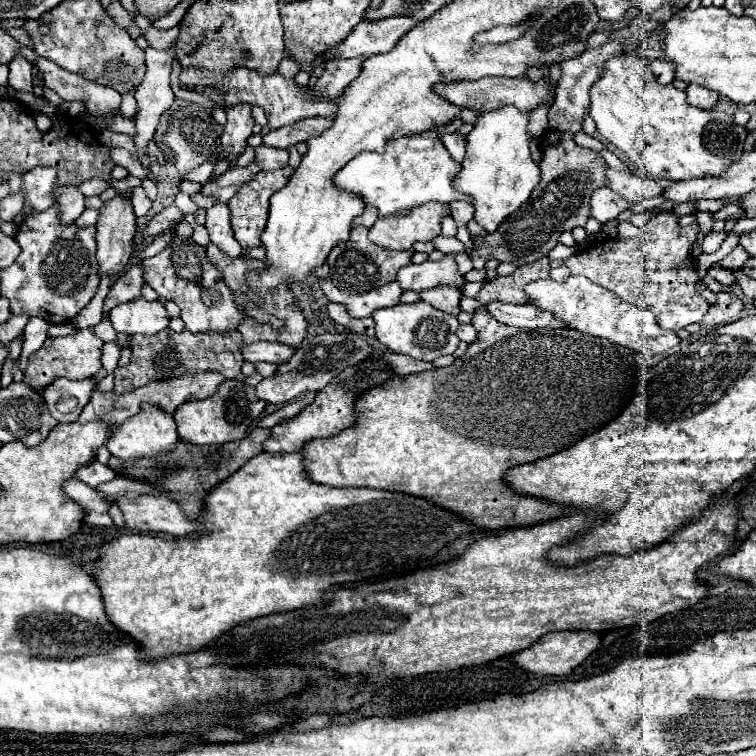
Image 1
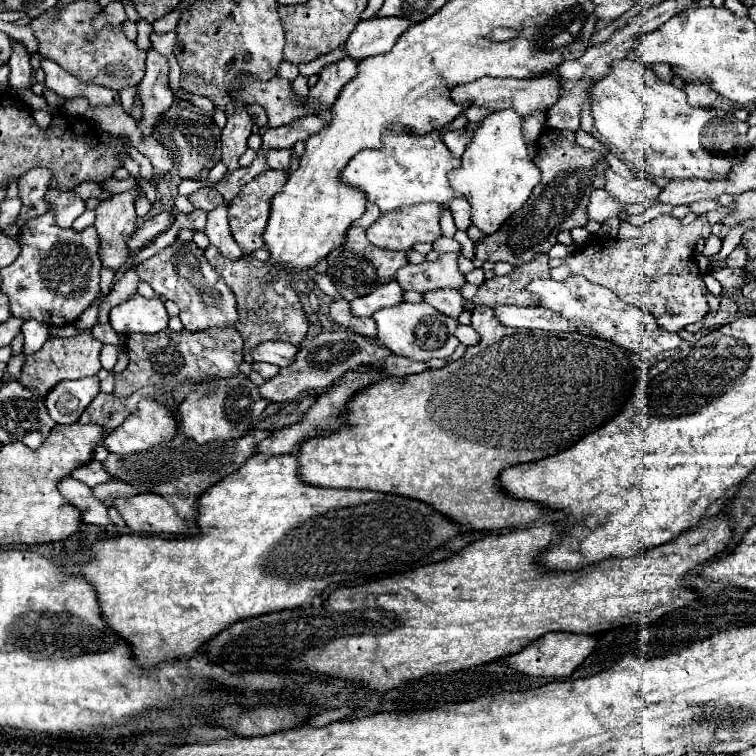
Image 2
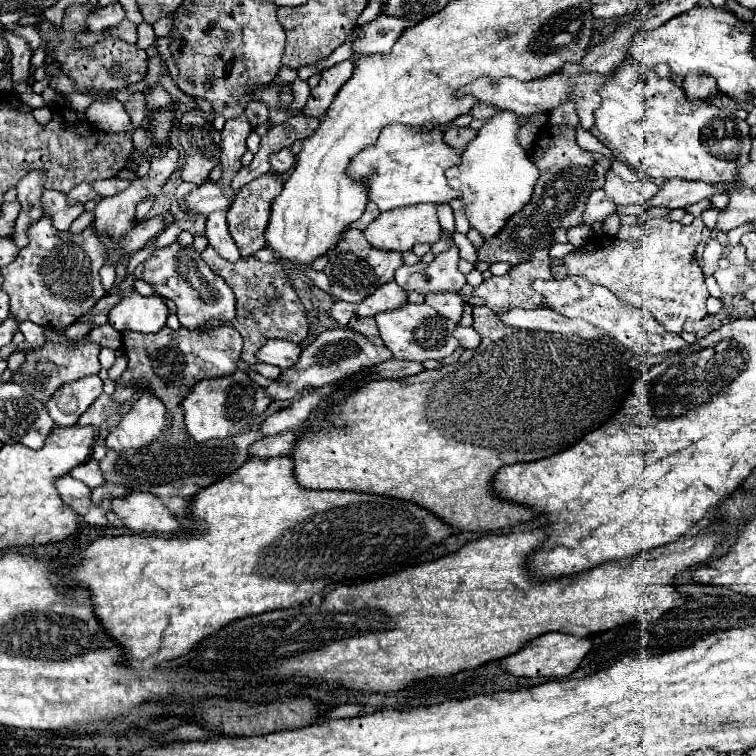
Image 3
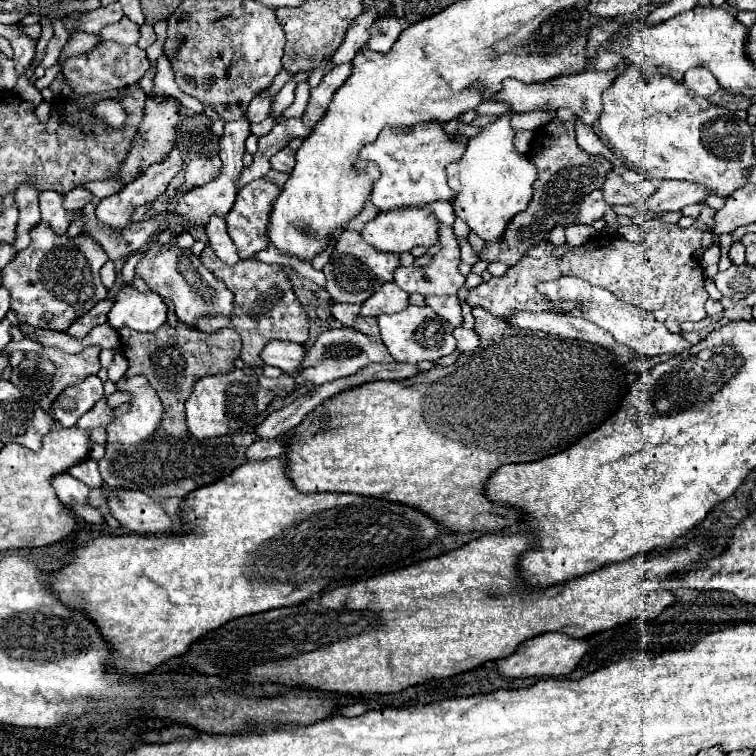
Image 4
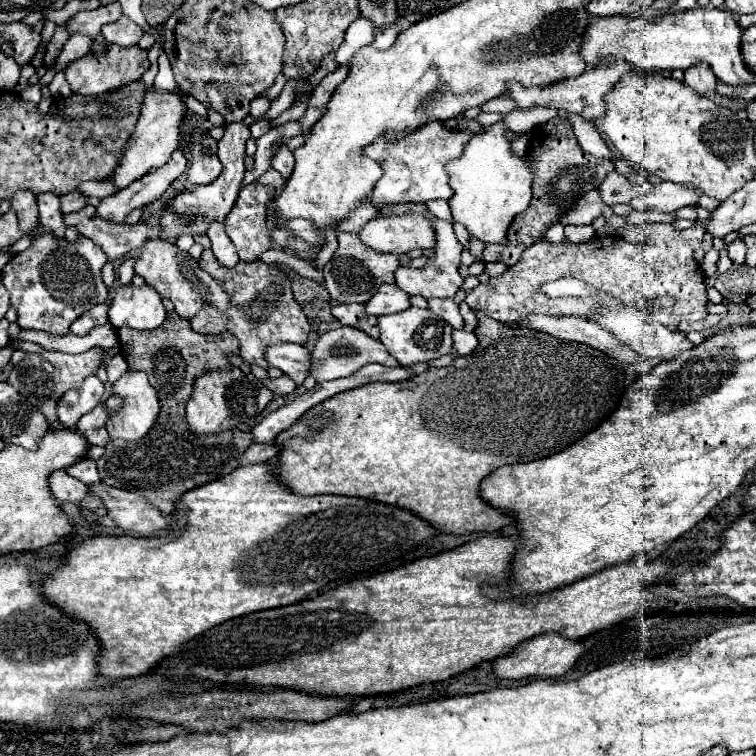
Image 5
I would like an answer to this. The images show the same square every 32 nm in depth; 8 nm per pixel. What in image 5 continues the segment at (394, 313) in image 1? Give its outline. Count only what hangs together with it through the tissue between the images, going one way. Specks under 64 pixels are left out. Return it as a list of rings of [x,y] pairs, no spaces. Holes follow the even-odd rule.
[[[410,306],[404,312],[380,316],[378,326],[380,326],[382,344],[398,360],[398,364],[404,364],[404,366],[412,366],[416,362],[426,362],[426,360],[434,360],[434,358],[440,358],[444,354],[450,354],[452,346],[454,346],[452,326],[438,320],[430,308]]]

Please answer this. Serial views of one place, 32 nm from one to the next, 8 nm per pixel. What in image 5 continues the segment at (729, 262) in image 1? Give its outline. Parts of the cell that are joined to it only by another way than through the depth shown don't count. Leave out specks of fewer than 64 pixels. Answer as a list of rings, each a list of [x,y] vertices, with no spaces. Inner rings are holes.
[[[736,238],[730,246],[728,246],[728,258],[734,264],[744,264],[744,254],[746,254],[746,244],[742,242],[742,238]]]

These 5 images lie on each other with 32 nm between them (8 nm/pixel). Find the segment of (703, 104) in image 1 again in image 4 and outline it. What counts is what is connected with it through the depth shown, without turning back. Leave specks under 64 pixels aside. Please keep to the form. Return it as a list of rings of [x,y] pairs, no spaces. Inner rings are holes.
[[[698,68],[696,72],[686,72],[684,82],[682,82],[694,96],[712,96],[714,92],[718,92],[718,84],[716,78],[710,72],[704,72],[704,68]]]

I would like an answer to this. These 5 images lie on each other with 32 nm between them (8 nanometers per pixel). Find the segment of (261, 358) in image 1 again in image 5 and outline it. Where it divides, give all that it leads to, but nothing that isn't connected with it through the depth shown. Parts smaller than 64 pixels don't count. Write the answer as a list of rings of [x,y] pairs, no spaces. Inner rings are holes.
[[[274,344],[266,348],[266,362],[274,368],[280,368],[284,374],[288,374],[298,386],[304,382],[304,368],[308,360],[308,350],[300,344]]]

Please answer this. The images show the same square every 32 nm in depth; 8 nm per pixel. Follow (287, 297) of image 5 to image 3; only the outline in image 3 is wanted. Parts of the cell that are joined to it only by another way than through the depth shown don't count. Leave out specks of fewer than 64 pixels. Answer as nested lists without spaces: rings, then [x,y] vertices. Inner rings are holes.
[[[208,246],[202,252],[206,264],[224,278],[224,282],[232,288],[236,294],[236,320],[232,326],[242,334],[244,338],[244,350],[242,350],[242,360],[246,364],[256,364],[258,360],[254,358],[256,350],[272,338],[280,340],[290,340],[294,344],[300,344],[308,336],[308,322],[304,314],[304,306],[294,292],[288,274],[284,272],[280,262],[274,264],[264,264],[256,258],[240,258],[238,262],[228,262],[216,254],[212,246]]]

